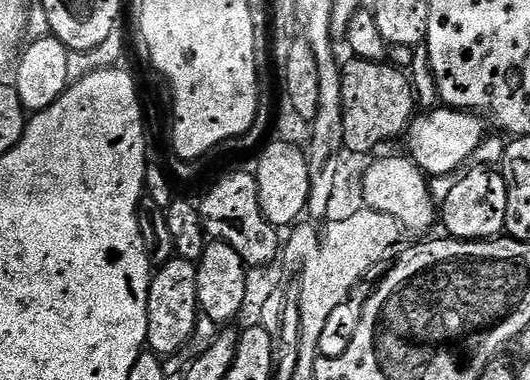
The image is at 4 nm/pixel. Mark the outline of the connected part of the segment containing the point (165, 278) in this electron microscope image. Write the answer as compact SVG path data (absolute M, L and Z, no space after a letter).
M178 256L159 266L152 274L152 286L148 292L148 343L147 348L161 358L168 359L171 353L176 353L192 337L198 318L198 291L196 290L196 265L183 261Z

